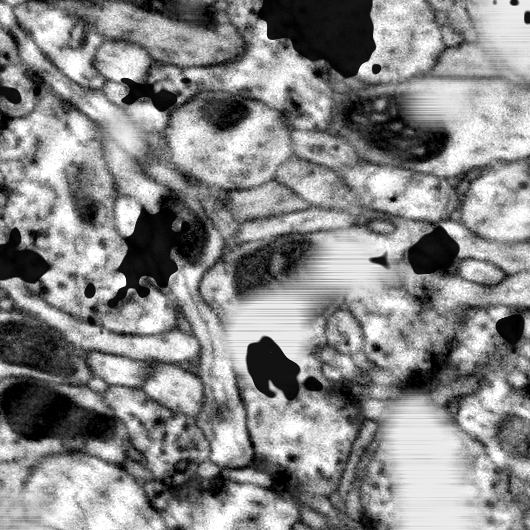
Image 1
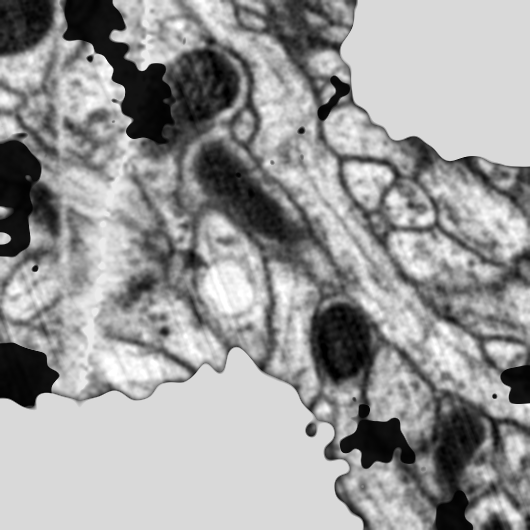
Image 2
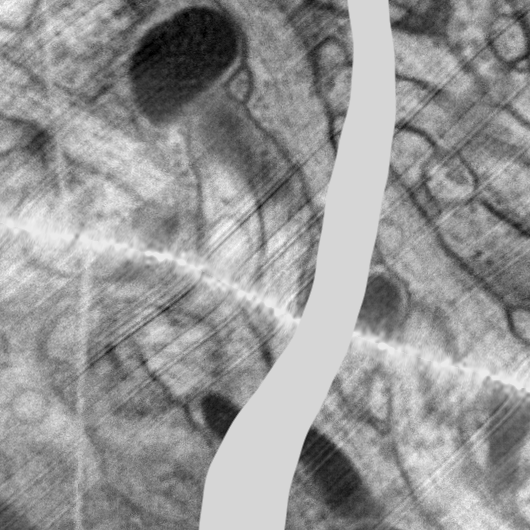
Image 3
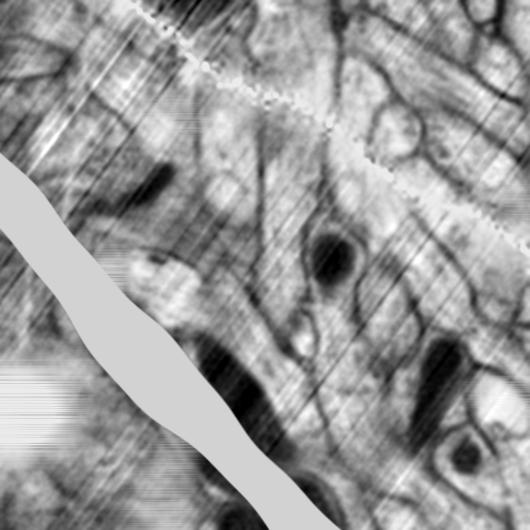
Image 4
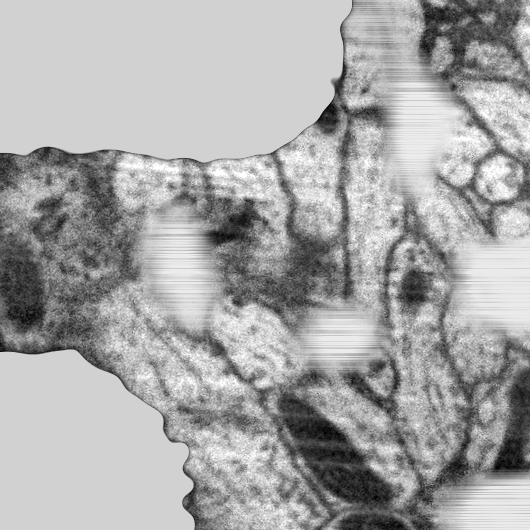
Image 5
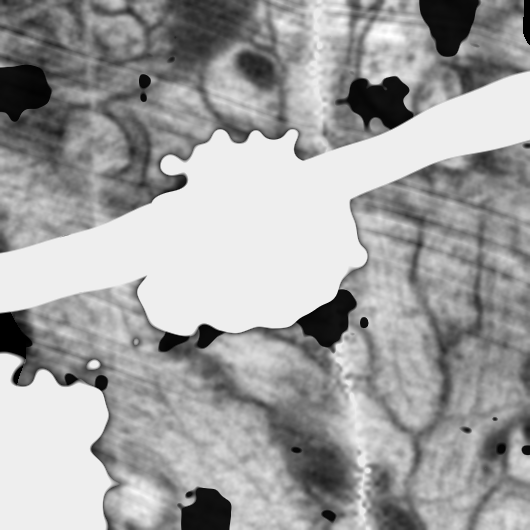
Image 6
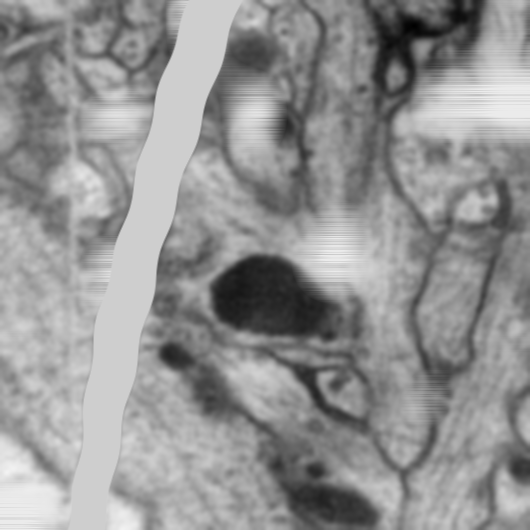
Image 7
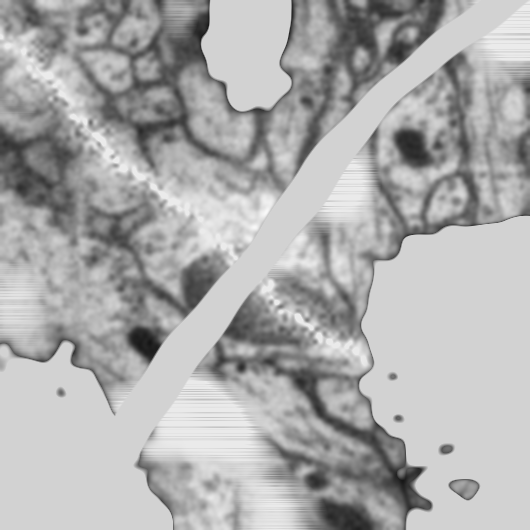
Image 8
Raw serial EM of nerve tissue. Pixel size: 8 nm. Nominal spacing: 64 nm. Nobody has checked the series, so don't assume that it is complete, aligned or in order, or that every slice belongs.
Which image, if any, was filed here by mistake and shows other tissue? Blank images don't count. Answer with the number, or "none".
1

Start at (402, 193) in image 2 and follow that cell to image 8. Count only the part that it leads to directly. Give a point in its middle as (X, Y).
(452, 197)

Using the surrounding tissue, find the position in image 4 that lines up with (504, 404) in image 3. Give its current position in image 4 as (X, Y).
(435, 367)

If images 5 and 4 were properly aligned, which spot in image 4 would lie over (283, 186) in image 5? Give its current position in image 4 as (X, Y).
(200, 152)

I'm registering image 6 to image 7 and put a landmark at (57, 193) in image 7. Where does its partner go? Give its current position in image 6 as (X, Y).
(76, 149)

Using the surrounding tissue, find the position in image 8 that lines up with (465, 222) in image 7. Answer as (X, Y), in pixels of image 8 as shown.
(437, 215)

